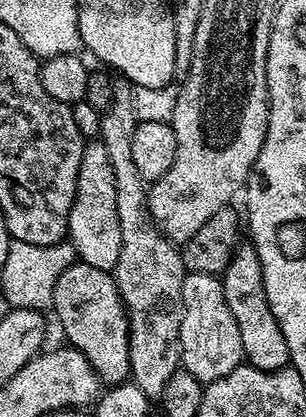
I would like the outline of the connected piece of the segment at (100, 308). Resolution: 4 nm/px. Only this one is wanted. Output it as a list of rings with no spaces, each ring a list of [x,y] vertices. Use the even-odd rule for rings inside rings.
[[[72,264],[57,278],[50,308],[55,319],[60,321],[65,341],[86,354],[90,366],[94,366],[101,382],[111,386],[125,383],[129,379],[128,310],[120,297],[112,272],[103,272],[89,264]]]

